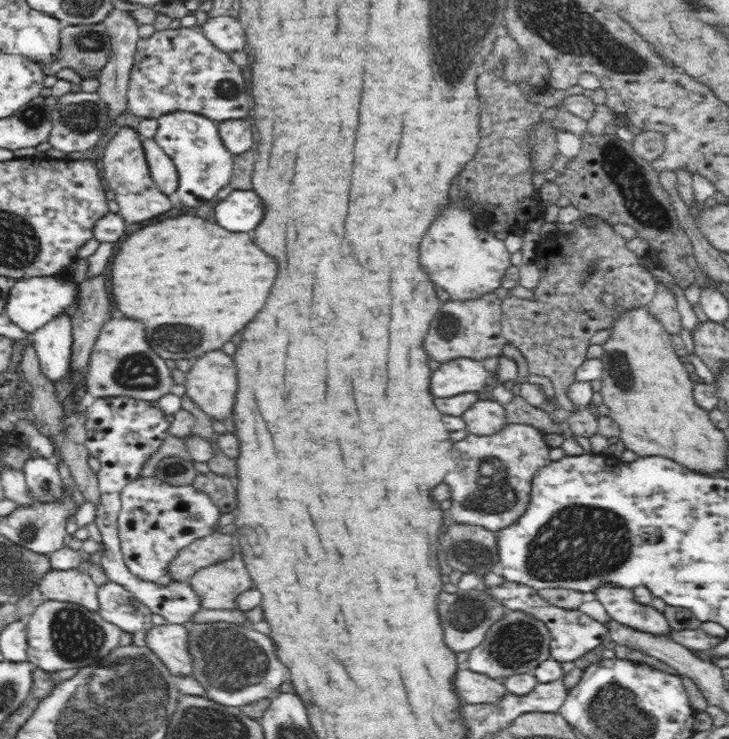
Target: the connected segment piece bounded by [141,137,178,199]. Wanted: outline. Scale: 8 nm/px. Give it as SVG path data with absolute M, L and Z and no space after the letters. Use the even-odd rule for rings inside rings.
M141 137L141 147L144 148L144 156L148 162L149 175L152 176L153 183L160 189L160 192L174 199L178 177L173 160L154 139Z

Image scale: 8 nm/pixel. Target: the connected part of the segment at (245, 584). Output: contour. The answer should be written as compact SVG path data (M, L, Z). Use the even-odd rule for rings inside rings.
M238 546L230 559L200 569L194 576L189 577L188 583L192 585L195 595L201 599L204 610L238 610L236 598L242 592L254 588L252 577L249 575Z

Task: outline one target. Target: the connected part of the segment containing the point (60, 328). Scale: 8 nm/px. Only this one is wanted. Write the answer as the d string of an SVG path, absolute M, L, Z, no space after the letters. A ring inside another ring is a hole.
M67 313L55 316L30 335L40 372L52 382L64 384L71 378L72 319Z

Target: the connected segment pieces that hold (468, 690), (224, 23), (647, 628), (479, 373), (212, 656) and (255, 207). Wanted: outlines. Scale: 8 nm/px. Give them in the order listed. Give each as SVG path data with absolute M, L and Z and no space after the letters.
M462 666L456 671L455 691L464 703L479 705L495 703L505 696L506 687L499 679L493 679Z
M231 16L208 17L199 29L218 50L224 52L240 50L246 44L246 36L240 22Z
M600 588L600 592L593 592L596 600L602 603L602 606L606 610L606 613L612 617L616 622L624 624L624 626L630 626L630 628L636 628L640 632L650 632L652 635L662 635L662 637L670 636L670 626L662 613L658 612L656 608L652 608L650 605L644 606L636 601L634 592L632 589L626 588Z
M455 358L442 363L432 374L430 390L436 398L450 398L464 392L477 393L492 387L491 375L480 360Z
M208 622L202 624L186 624L188 647L194 668L193 677L204 687L206 698L222 706L242 707L260 699L271 699L279 691L278 688L288 680L288 668L280 664L276 658L277 652L272 650L272 640L266 634L256 632L258 627L240 624Z
M234 190L234 192L230 192L226 200L216 204L216 208L214 208L216 224L220 224L222 228L226 228L230 232L250 232L260 224L262 216L264 216L264 204L252 190Z

